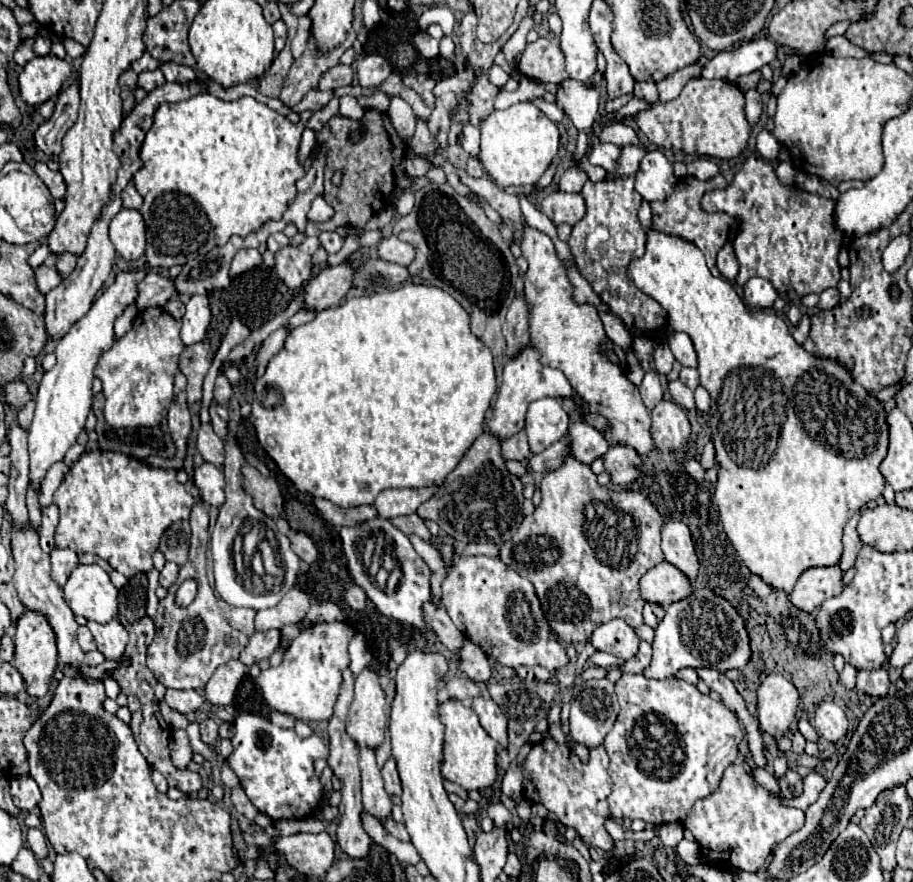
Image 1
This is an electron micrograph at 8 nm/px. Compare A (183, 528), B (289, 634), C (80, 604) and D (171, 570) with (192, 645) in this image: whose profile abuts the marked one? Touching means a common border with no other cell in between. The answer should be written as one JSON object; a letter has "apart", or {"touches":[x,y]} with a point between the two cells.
{"A":{"touches":[189,543]},"B":"apart","C":"apart","D":{"touches":[176,578]}}

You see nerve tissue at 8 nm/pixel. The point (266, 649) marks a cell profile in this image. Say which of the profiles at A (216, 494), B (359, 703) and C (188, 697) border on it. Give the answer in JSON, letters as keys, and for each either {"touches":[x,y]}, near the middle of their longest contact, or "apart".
{"A":"apart","B":"apart","C":"apart"}

